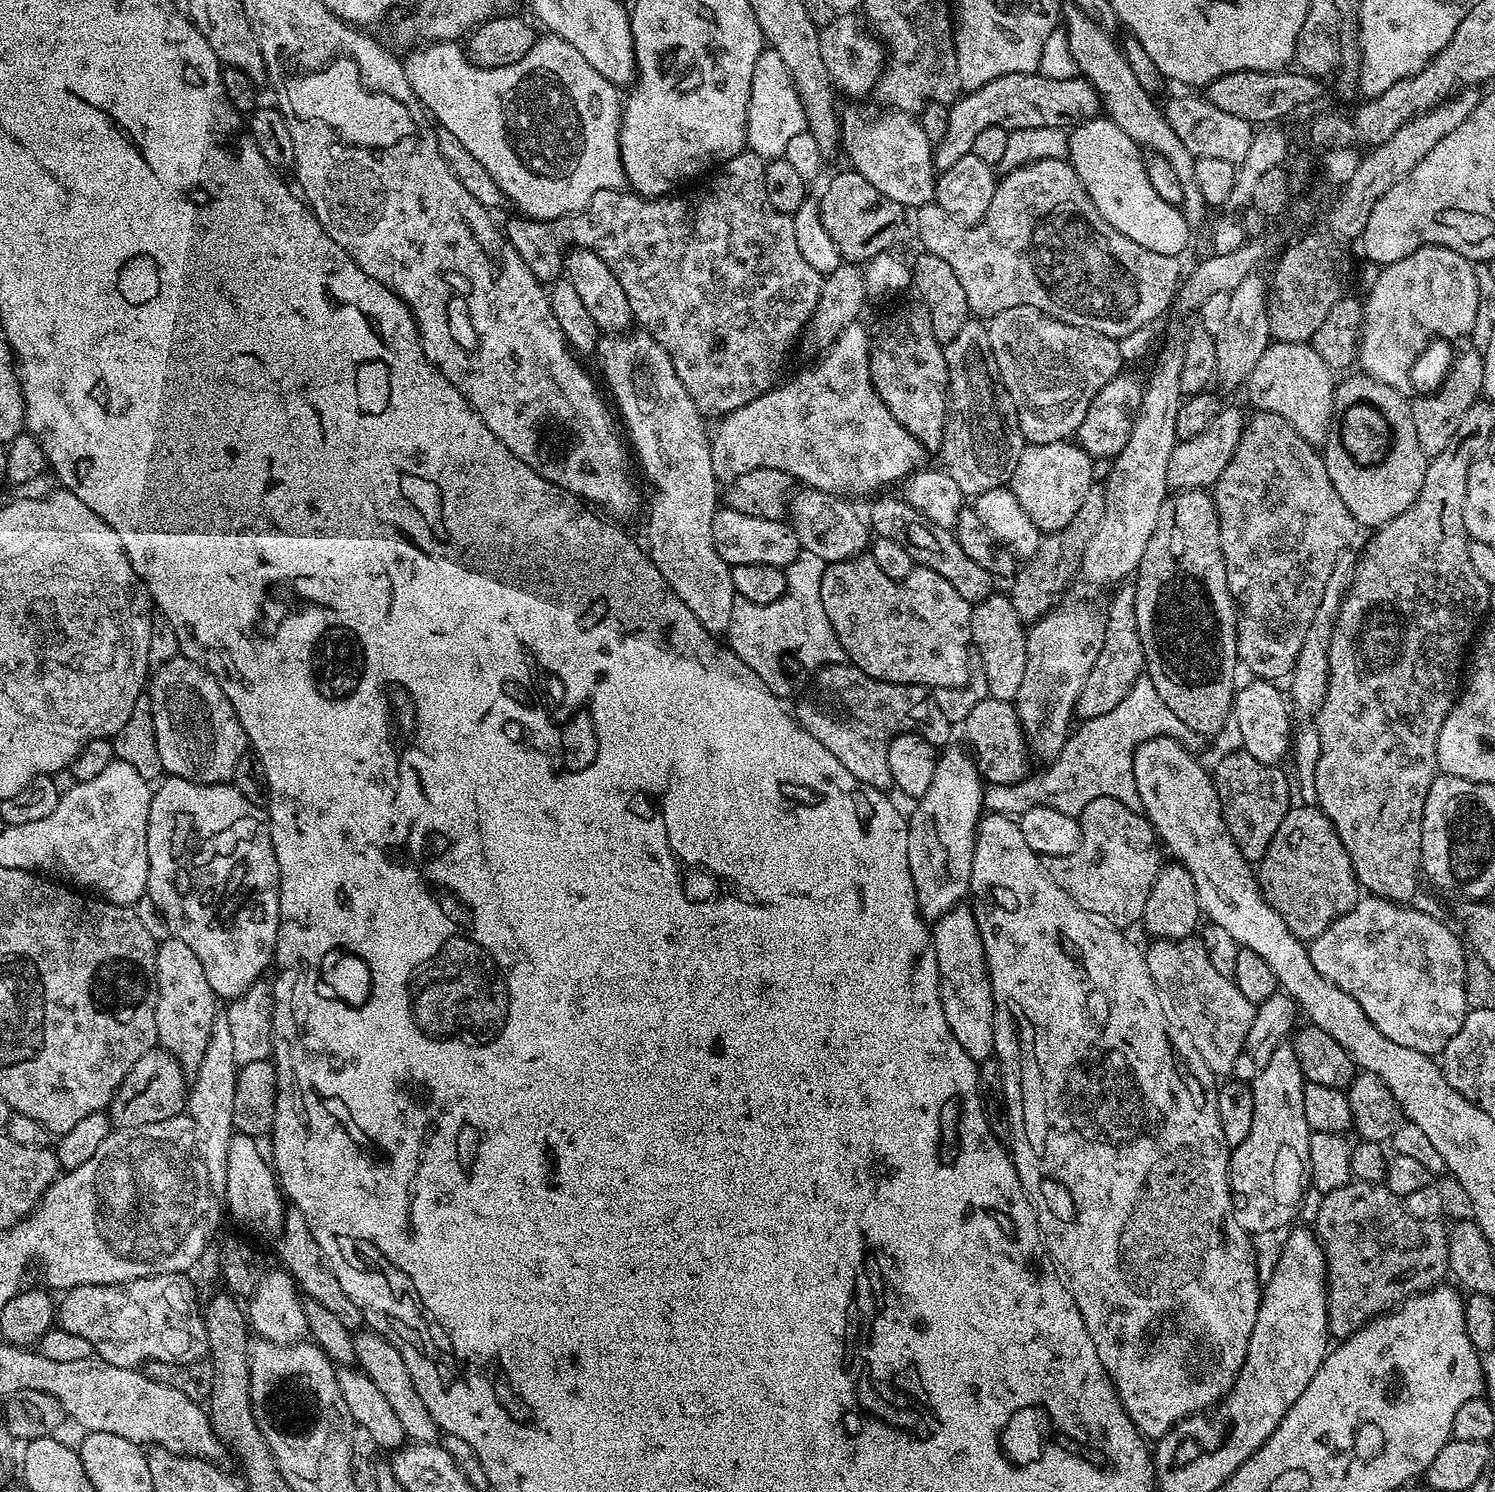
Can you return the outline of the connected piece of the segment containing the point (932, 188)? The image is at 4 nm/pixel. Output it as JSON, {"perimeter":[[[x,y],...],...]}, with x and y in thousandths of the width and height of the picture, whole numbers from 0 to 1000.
{"perimeter":[[[567,72],[565,75],[564,73],[561,76],[561,78],[564,101],[565,103],[567,101],[567,105],[570,107],[569,112],[574,117],[577,117],[577,119],[579,119],[579,122],[582,122],[582,125],[590,127],[590,130],[593,130],[593,133],[598,133],[598,135],[601,135],[606,141],[614,140],[617,137],[624,136],[627,120],[625,97],[624,95],[619,92],[619,90],[617,90],[617,84],[611,76],[591,74],[589,78],[585,78],[581,83],[580,79],[573,72]]]}

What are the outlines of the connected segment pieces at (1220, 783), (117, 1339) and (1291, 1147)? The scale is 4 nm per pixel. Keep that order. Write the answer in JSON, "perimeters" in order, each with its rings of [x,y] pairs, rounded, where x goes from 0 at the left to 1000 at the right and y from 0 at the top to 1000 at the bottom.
{"perimeters":[[[[831,503],[820,505],[814,511],[813,517],[812,515],[817,548],[823,562],[825,562],[829,572],[836,578],[845,576],[847,570],[851,566],[852,559],[855,559],[855,554],[858,554],[858,548],[860,548],[865,538],[864,531],[862,529],[862,520],[858,515],[852,512],[841,511],[841,508]]],[[[122,853],[96,855],[83,861],[55,861],[42,867],[39,887],[60,899],[62,907],[72,914],[93,918],[98,912],[126,914],[140,908],[139,895],[131,866]]],[[[862,698],[852,704],[852,709],[837,725],[839,752],[836,752],[833,765],[823,770],[821,781],[827,818],[835,827],[861,824],[872,804],[872,798],[876,798],[878,759],[874,752],[874,744],[871,744],[873,726],[871,714],[868,714],[868,709]]]]}

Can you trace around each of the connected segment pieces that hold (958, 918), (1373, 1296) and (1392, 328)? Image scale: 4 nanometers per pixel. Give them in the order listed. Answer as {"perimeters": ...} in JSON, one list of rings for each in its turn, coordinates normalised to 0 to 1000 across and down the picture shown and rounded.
{"perimeters":[[[[640,607],[630,613],[622,625],[622,632],[627,642],[629,668],[633,685],[641,696],[643,704],[654,712],[665,708],[665,680],[666,672],[664,666],[664,656],[661,654],[661,643],[657,634],[652,611]]],[[[905,792],[898,795],[895,798],[890,798],[882,802],[883,810],[880,812],[880,825],[883,830],[883,834],[886,836],[886,842],[888,847],[888,891],[894,899],[901,898],[906,893],[916,885],[920,885],[921,882],[926,881],[926,879],[931,879],[932,877],[942,871],[944,869],[948,869],[950,866],[955,866],[957,864],[961,863],[963,858],[967,855],[969,855],[969,849],[969,826],[965,823],[963,818],[949,818],[946,816],[940,811],[938,804],[934,802],[926,794],[910,794]]],[[[954,164],[946,168],[946,170],[940,170],[932,177],[926,177],[922,184],[922,189],[914,194],[915,201],[912,202],[912,218],[910,223],[908,244],[912,251],[918,252],[922,256],[935,261],[935,264],[944,266],[944,246],[947,241],[955,233],[955,230],[960,225],[966,228],[974,228],[976,225],[981,226],[987,218],[989,210],[989,189],[987,186],[987,177],[978,170],[970,168],[967,165]]]]}

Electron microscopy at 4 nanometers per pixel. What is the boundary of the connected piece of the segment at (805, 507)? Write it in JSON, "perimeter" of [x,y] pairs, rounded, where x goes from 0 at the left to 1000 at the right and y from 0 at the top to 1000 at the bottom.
{"perimeter":[[[540,326],[534,328],[530,334],[528,347],[537,369],[545,371],[550,374],[552,378],[555,378],[576,372],[581,367],[581,353],[577,345],[575,345],[565,333],[558,332]]]}

